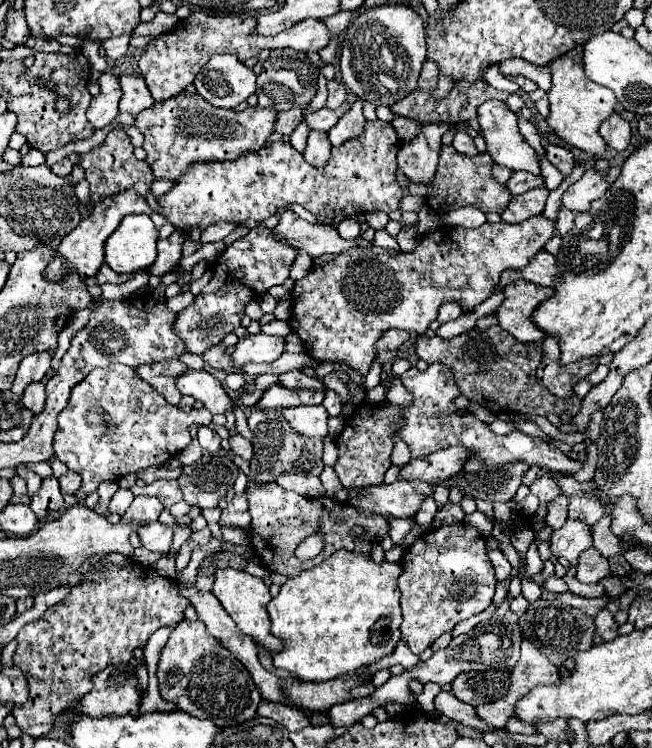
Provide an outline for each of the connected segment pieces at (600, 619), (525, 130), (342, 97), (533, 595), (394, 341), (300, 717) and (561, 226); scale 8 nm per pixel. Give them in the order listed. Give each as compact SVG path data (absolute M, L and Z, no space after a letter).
M607 609L602 610L594 619L596 626L596 633L602 638L603 641L609 642L618 636L618 626L614 615Z
M518 114L518 128L520 128L522 136L524 136L524 138L534 146L534 150L542 156L542 152L544 152L544 148L542 148L542 140L540 140L540 136L538 136L534 124L532 124L530 120L524 120L524 118Z
M338 80L328 82L328 100L326 108L338 108L340 104L346 102L346 88Z
M524 578L524 580L522 580L522 594L524 594L524 598L526 598L528 602L536 602L536 600L540 598L542 590L538 588L536 582L530 582L528 578Z
M388 330L388 332L382 334L382 338L378 340L376 352L384 350L384 348L386 348L386 350L396 350L396 348L400 348L408 338L410 338L410 334L404 332L404 330Z
M262 700L260 708L258 708L258 716L274 718L282 726L286 726L290 732L298 732L298 730L310 726L310 720L308 720L306 712L302 712L298 708L292 708L290 704L280 704L280 702Z
M560 206L560 210L558 210L558 234L560 236L564 236L574 226L574 218L576 216L578 216L578 212L566 210L564 206Z

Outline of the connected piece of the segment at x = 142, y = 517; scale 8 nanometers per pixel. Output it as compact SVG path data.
M136 496L134 502L128 506L126 514L122 516L124 522L150 522L158 520L162 512L162 502L154 496Z

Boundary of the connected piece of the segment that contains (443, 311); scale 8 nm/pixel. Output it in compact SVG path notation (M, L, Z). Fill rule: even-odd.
M449 302L443 304L438 313L437 321L439 323L445 323L451 320L455 320L462 315L462 309L458 302Z

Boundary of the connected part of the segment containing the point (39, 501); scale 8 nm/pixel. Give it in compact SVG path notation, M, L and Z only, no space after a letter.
M54 476L44 478L40 490L32 496L30 508L34 510L34 514L40 520L44 520L50 512L60 510L62 506L64 506L64 498L62 498L62 492L60 492L60 486L58 486L58 478L54 478Z

